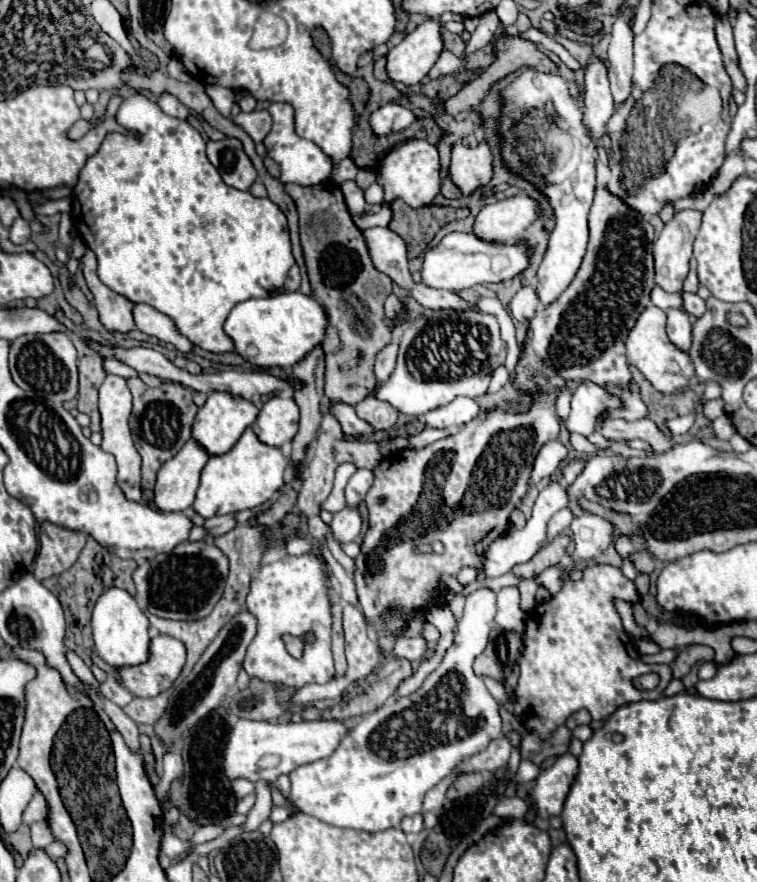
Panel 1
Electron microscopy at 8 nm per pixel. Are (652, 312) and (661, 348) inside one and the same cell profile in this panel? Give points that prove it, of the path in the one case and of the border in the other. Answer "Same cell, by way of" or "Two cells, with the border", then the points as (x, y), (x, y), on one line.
Same cell, by way of (652, 331)

